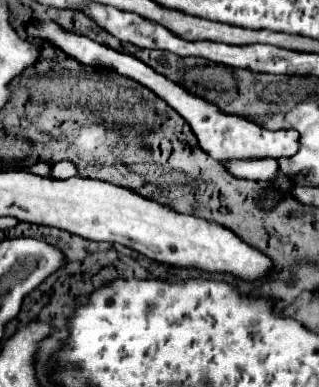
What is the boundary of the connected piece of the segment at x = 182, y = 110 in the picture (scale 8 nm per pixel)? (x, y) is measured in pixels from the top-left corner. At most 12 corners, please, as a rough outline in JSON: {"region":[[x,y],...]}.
{"region":[[53,21],[29,25],[83,65],[151,89],[215,161],[281,159],[297,133],[269,131],[191,95],[143,61]]}

